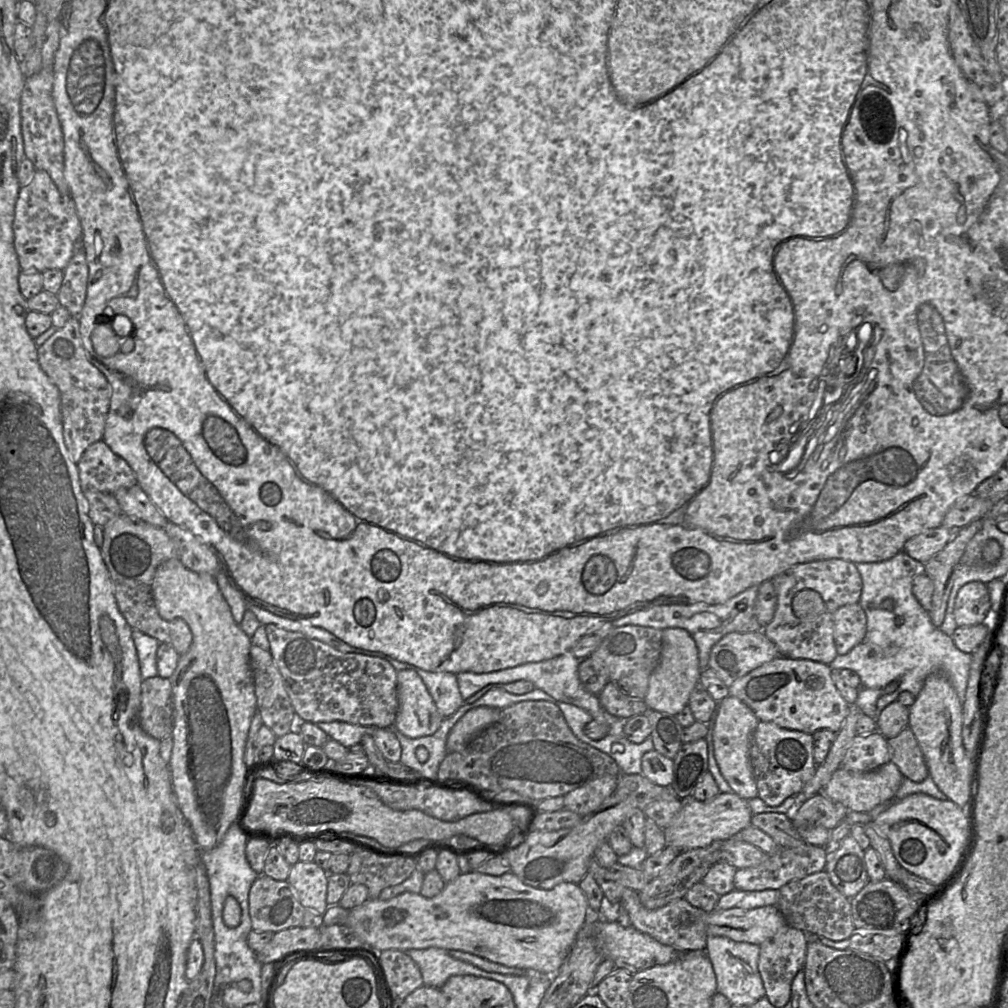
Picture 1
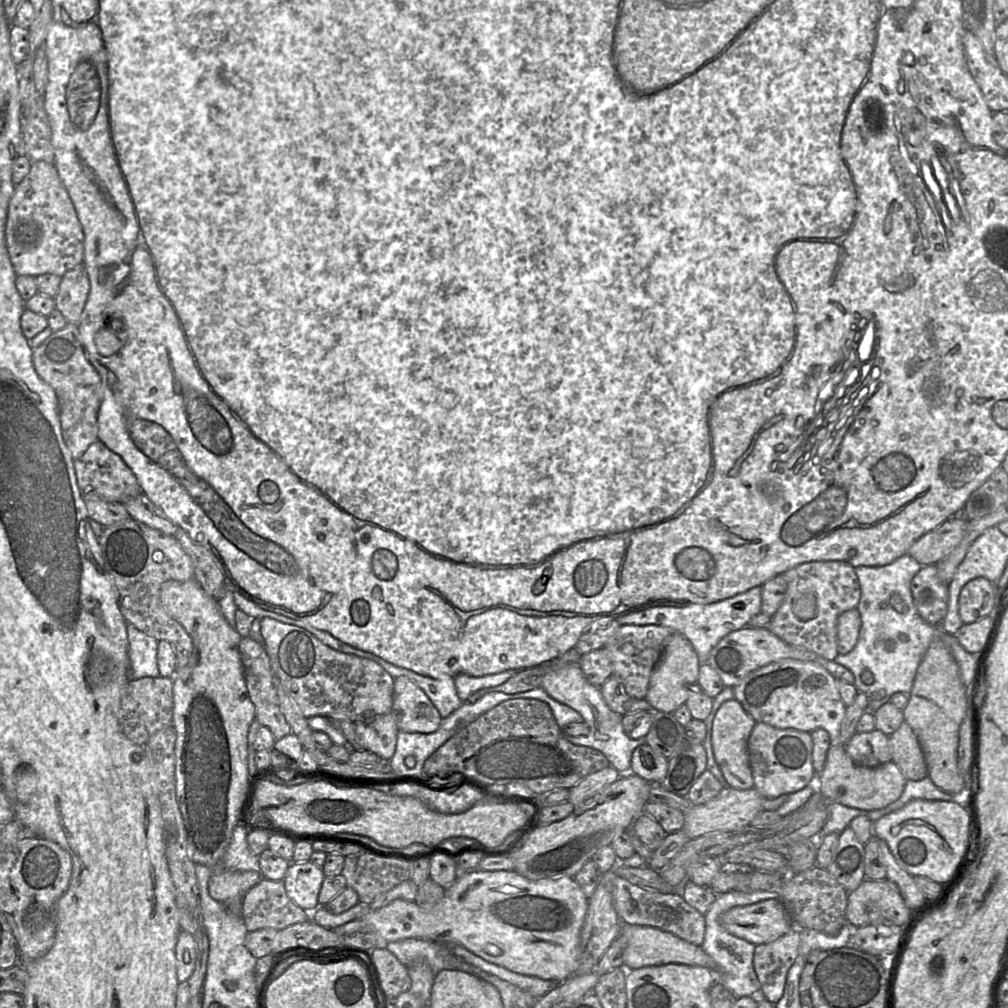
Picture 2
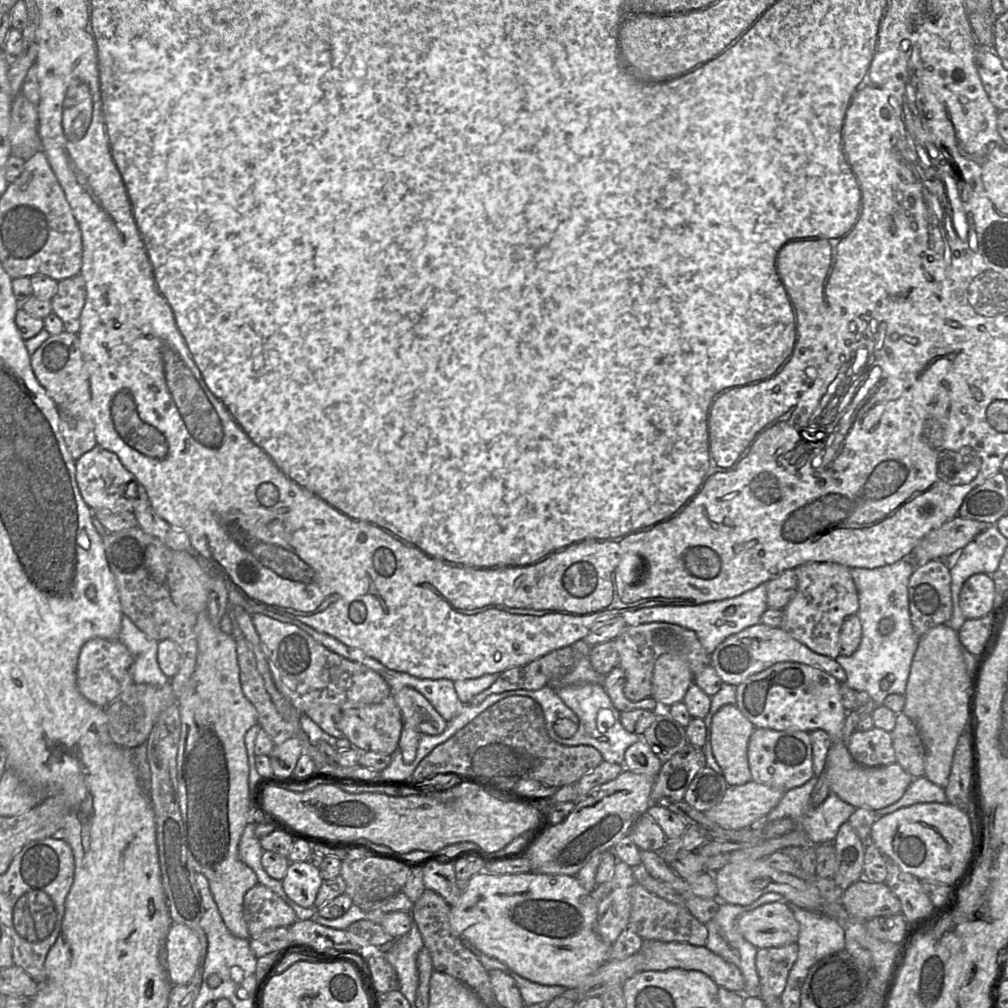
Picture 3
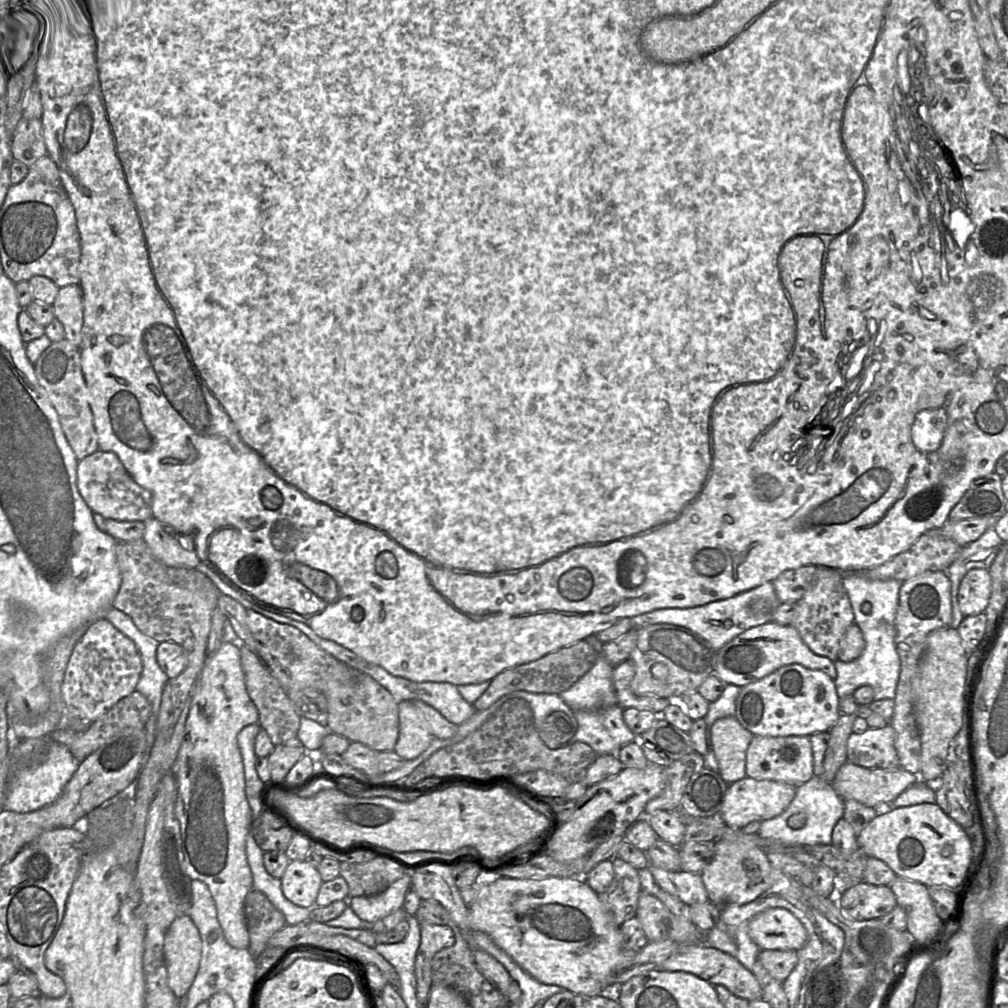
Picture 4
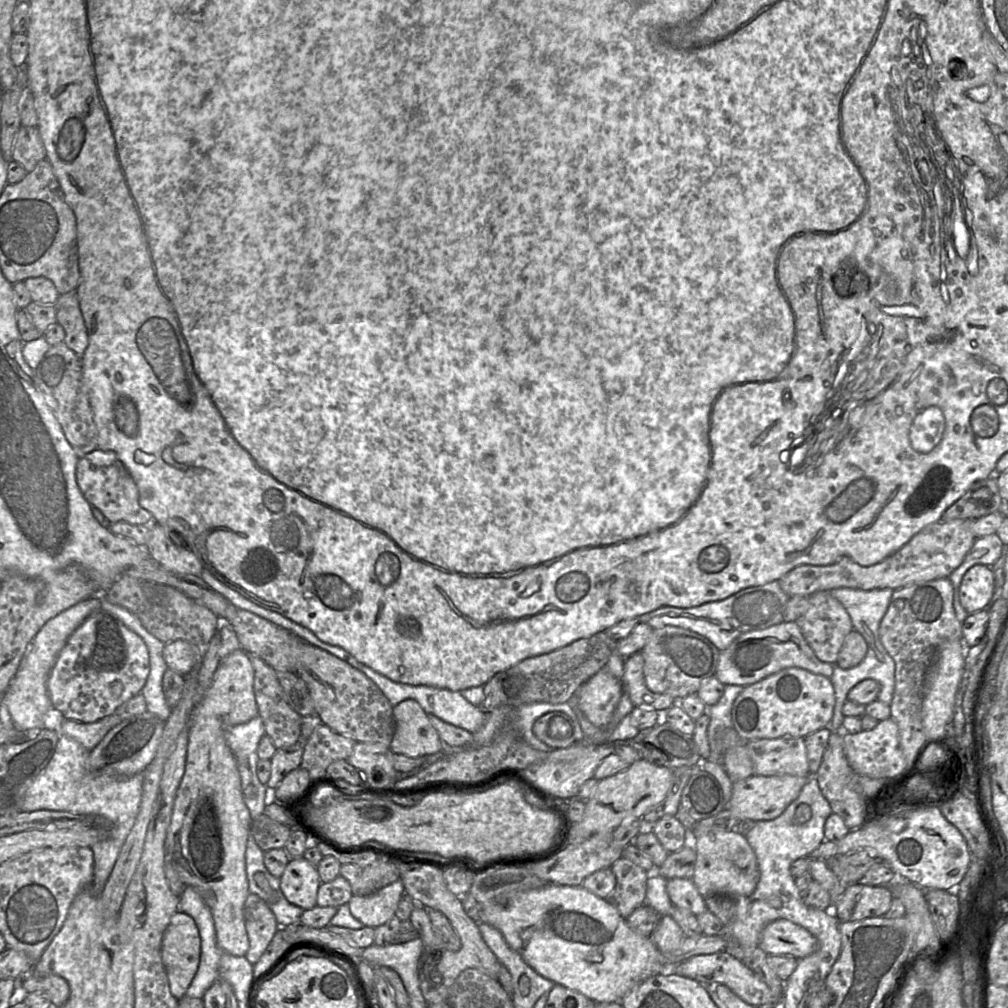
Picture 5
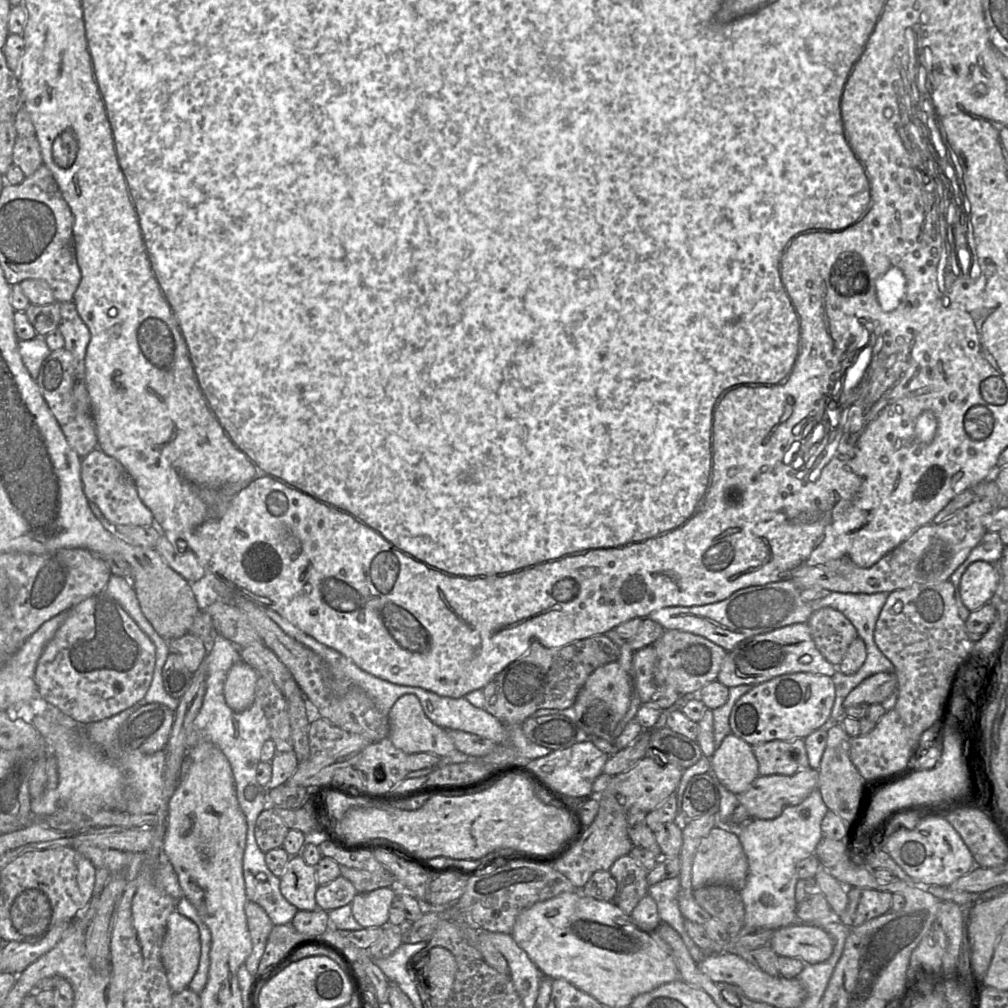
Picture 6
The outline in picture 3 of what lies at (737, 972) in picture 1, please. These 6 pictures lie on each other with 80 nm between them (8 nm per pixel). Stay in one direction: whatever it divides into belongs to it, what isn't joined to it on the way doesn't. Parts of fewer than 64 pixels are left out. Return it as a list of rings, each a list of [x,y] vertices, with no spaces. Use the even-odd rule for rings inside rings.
[[[766,893],[764,895],[771,895],[771,896],[764,896],[761,897],[749,905],[724,905],[716,915],[706,924],[708,929],[708,936],[706,947],[714,952],[715,954],[721,956],[726,961],[736,965],[745,981],[745,988],[744,988],[744,995],[759,995],[759,988],[760,988],[760,978],[758,975],[758,971],[756,968],[756,956],[758,948],[756,948],[753,944],[747,941],[738,929],[738,919],[739,917],[749,911],[752,911],[764,904],[771,903],[771,902],[785,902],[785,898],[778,894],[778,893]]]

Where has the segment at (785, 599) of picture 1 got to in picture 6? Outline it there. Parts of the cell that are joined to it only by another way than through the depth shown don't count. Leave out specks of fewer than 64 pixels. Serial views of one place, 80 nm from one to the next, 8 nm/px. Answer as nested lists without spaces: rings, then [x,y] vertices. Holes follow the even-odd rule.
[[[831,607],[816,610],[806,623],[817,649],[836,667],[841,663],[849,645],[858,637],[851,621]]]

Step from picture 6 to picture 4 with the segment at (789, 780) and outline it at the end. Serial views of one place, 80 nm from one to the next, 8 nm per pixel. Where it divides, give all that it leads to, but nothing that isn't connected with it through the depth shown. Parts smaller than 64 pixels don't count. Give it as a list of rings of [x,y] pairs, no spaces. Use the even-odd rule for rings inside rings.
[[[744,777],[728,785],[719,815],[731,828],[743,828],[753,821],[772,819],[786,810],[796,794],[797,786],[780,781],[755,780]]]

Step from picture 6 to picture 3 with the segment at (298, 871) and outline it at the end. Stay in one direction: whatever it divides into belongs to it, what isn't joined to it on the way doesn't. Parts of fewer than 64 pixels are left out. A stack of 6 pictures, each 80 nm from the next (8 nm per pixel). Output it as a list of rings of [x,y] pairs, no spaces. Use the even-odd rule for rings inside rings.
[[[308,861],[290,862],[281,880],[286,895],[303,908],[313,907],[322,882],[319,868]]]

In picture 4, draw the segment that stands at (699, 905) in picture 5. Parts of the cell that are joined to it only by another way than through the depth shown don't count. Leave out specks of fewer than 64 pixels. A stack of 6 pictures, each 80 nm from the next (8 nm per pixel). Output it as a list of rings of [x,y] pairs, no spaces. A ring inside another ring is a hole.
[[[649,865],[649,869],[662,890],[679,898],[685,904],[693,906],[709,901],[700,874],[682,871],[671,872],[653,865]]]

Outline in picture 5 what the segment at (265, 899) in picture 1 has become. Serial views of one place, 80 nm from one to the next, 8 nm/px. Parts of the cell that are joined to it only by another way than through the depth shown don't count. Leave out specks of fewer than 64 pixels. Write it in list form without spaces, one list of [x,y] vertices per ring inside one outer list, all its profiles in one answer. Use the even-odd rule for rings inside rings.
[[[249,894],[244,903],[245,927],[249,949],[245,955],[254,965],[279,929],[273,912],[266,902],[255,894]]]

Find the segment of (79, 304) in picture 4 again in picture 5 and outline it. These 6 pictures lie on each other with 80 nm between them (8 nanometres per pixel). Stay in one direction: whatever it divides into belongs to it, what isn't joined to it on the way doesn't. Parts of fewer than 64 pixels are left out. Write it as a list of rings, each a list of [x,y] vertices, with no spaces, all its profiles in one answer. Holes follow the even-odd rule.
[[[76,290],[59,295],[54,307],[57,322],[65,332],[64,343],[82,358],[88,346],[88,333]]]

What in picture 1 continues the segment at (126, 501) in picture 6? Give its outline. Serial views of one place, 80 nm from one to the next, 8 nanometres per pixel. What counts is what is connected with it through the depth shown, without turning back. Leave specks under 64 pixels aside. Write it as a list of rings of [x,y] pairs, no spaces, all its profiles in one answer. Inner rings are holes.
[[[103,441],[91,444],[77,463],[82,490],[115,493],[137,484],[128,463]]]

